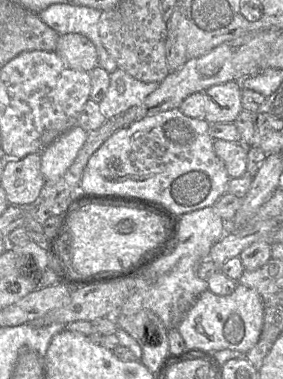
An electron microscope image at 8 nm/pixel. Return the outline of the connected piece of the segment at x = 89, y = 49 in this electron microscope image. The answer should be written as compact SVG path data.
M79 33L59 36L55 52L68 68L89 72L98 66L98 54L94 44Z

